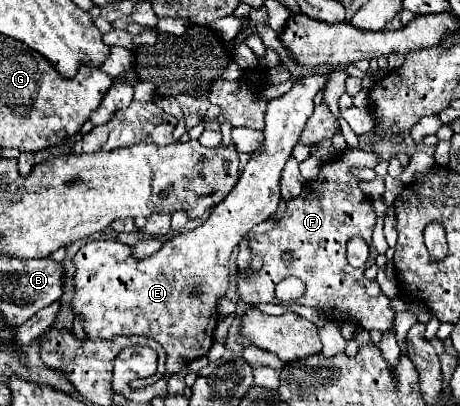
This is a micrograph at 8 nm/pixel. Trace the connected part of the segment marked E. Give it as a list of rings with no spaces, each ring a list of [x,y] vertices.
[[[329,74],[301,76],[293,82],[289,92],[267,104],[263,146],[251,154],[251,160],[247,162],[233,190],[227,194],[227,198],[223,198],[223,202],[213,206],[209,218],[199,228],[165,240],[159,252],[141,260],[133,256],[131,246],[119,240],[95,240],[81,246],[81,250],[73,258],[75,296],[71,310],[75,316],[83,316],[83,330],[87,338],[105,340],[113,336],[149,336],[157,340],[167,352],[167,376],[179,372],[191,360],[197,360],[209,352],[213,344],[213,330],[217,326],[215,298],[221,298],[229,286],[229,256],[253,226],[269,220],[277,212],[283,166],[291,158],[291,152],[299,142],[299,134],[303,132],[309,116],[313,114],[313,98],[325,88],[329,78]]]

